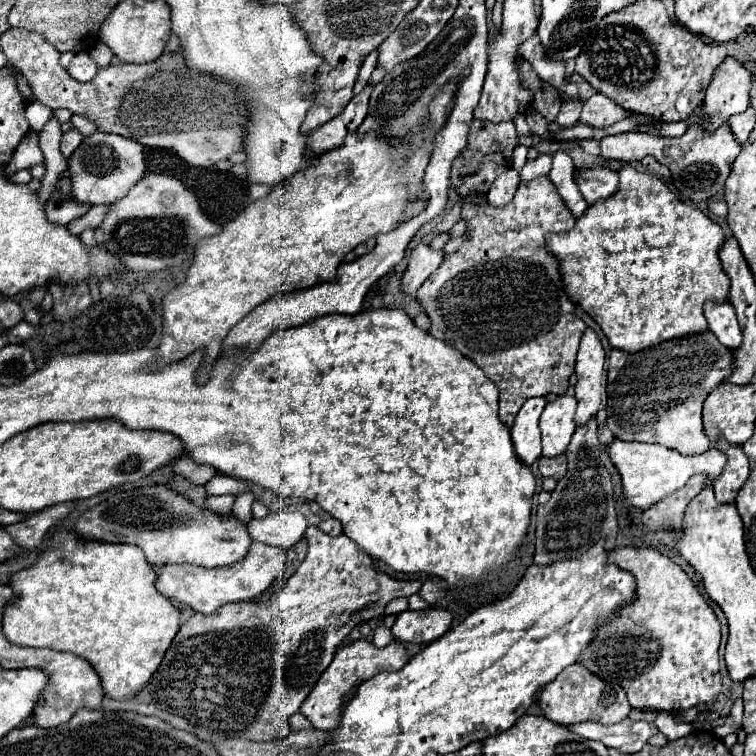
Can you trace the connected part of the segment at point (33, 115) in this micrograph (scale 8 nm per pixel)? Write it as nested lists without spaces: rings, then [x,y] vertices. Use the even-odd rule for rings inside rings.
[[[39,101],[29,103],[29,105],[27,105],[27,111],[25,111],[25,117],[27,117],[29,125],[31,125],[33,129],[37,129],[37,131],[41,131],[41,129],[45,127],[45,123],[51,119],[51,115],[53,115],[53,111],[47,109],[47,107],[45,107],[43,103],[39,103]]]

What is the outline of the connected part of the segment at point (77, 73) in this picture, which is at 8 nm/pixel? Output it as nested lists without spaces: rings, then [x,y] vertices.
[[[81,51],[81,53],[77,53],[73,57],[73,61],[71,61],[67,71],[69,71],[69,75],[73,79],[85,83],[85,81],[91,81],[97,75],[97,65],[95,65],[95,61],[91,59],[91,55],[87,51]]]

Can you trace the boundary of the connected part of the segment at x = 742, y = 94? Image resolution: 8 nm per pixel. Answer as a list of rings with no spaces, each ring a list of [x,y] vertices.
[[[727,57],[707,89],[697,125],[713,133],[731,115],[743,113],[749,107],[749,89],[751,71],[737,59]]]

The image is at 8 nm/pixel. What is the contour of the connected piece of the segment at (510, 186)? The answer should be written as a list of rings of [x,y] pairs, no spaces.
[[[507,169],[503,171],[491,185],[489,193],[487,193],[487,201],[491,205],[507,205],[511,199],[513,199],[513,193],[517,191],[521,183],[521,177],[519,177],[519,171],[515,169]]]

